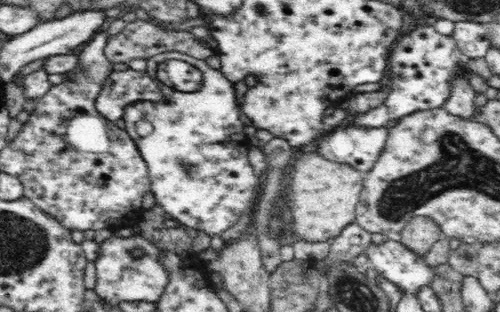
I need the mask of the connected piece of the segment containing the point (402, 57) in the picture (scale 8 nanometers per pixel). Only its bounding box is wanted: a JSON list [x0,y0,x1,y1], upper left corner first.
[350,18,467,128]

